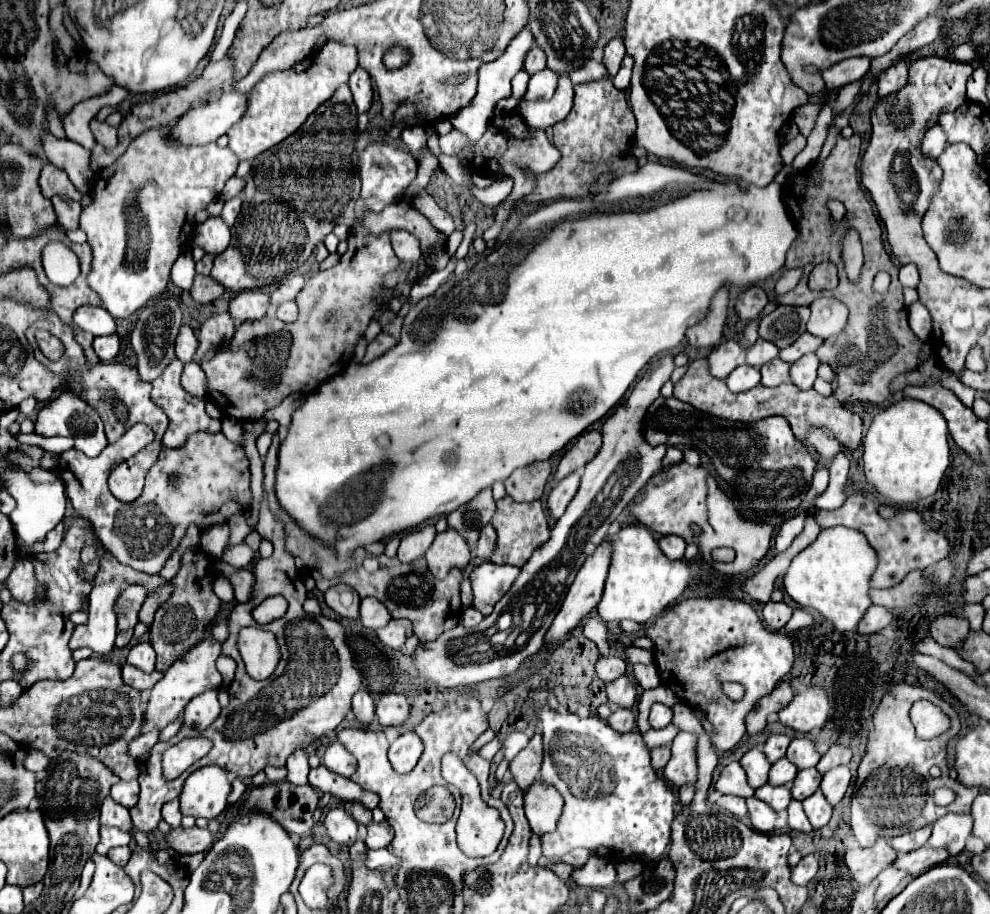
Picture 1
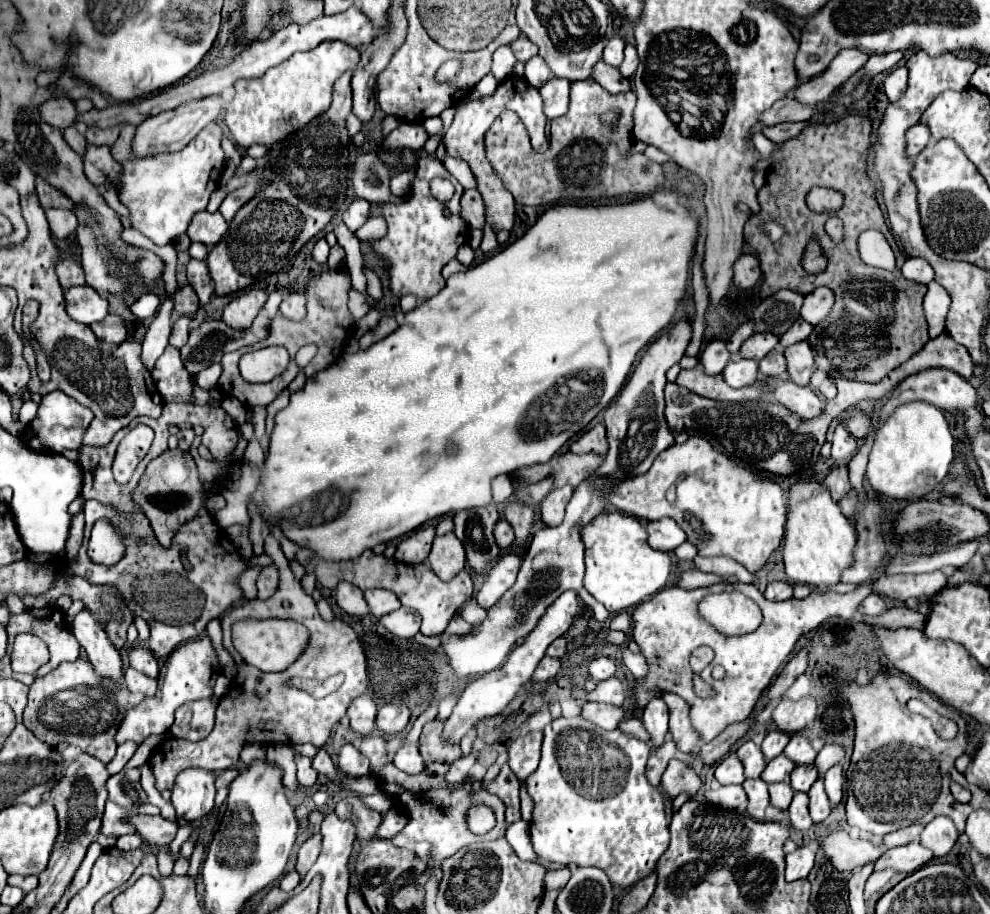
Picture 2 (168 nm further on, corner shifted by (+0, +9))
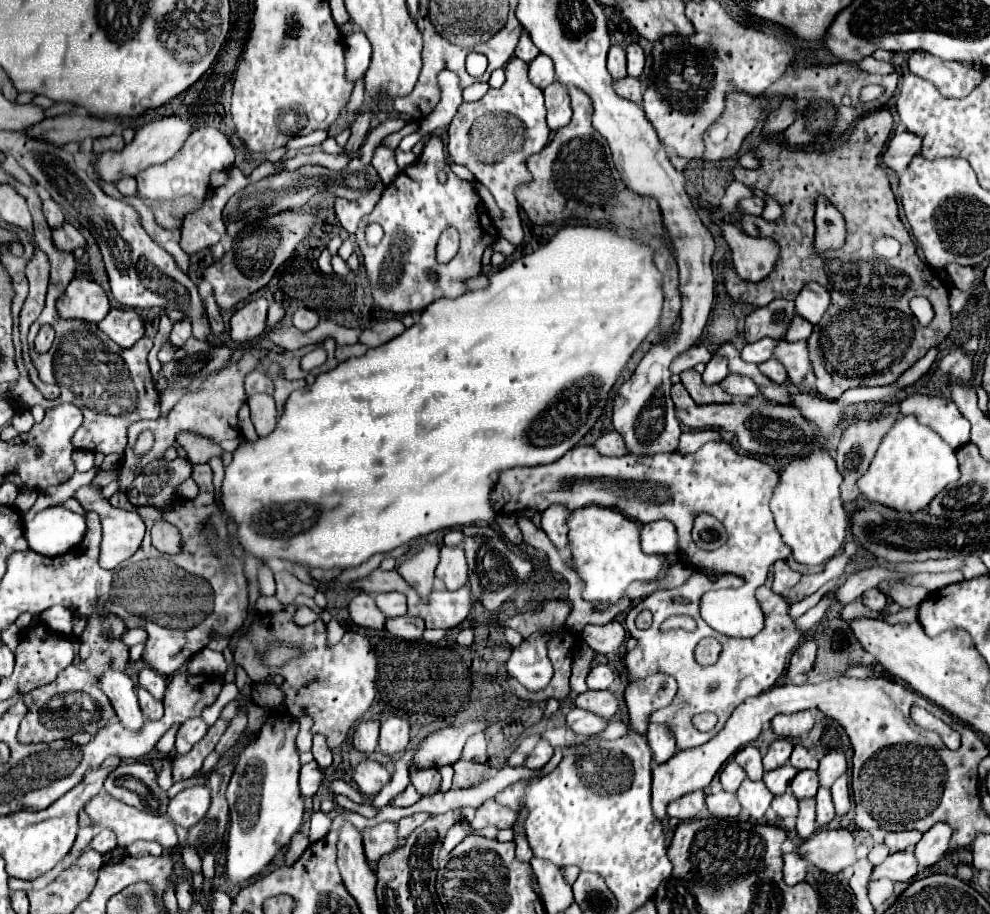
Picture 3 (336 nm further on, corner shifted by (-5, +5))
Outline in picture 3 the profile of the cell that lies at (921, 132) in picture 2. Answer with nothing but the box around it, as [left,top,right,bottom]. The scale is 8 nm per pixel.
[884,132,922,170]

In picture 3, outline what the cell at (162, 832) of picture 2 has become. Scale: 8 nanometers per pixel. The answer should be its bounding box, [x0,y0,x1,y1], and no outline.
[84,794,178,850]

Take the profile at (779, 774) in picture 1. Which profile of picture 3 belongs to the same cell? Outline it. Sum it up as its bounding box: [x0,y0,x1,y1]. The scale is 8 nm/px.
[764,764,798,796]

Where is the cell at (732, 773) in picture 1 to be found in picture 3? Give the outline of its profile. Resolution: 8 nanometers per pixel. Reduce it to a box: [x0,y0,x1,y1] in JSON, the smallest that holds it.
[720,760,746,792]

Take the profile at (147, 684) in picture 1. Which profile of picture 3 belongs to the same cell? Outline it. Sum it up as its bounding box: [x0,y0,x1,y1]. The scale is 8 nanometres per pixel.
[138,688,164,720]

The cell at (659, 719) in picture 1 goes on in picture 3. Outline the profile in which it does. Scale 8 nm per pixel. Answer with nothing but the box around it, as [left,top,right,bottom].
[648,724,676,764]

